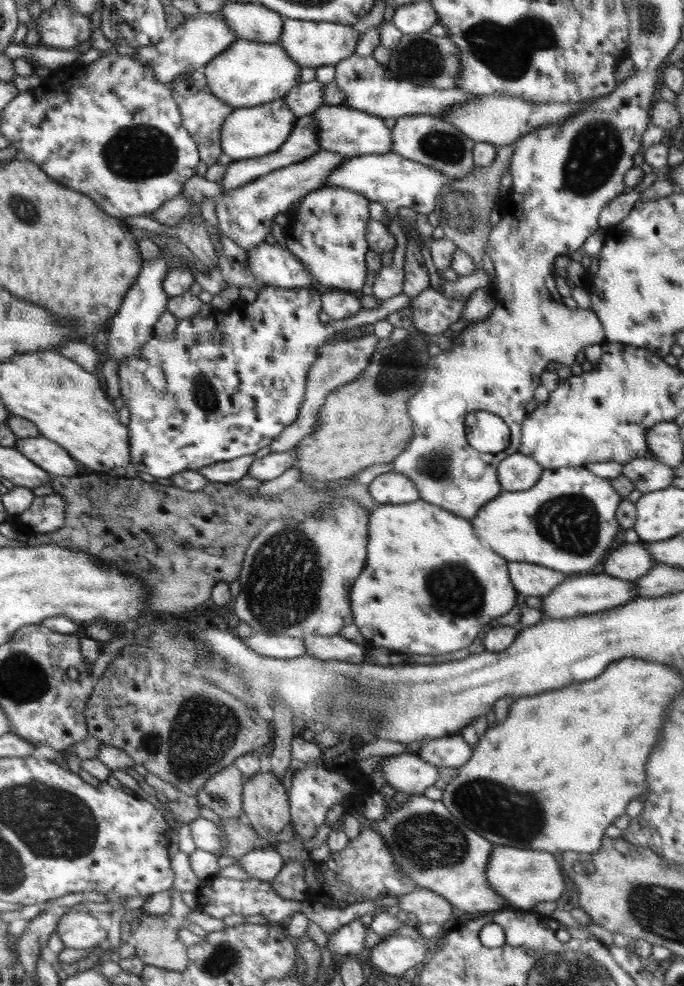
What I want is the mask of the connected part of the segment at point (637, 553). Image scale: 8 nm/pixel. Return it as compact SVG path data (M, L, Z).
M641 540L611 549L601 563L604 574L630 581L638 581L655 566L655 560L641 545Z

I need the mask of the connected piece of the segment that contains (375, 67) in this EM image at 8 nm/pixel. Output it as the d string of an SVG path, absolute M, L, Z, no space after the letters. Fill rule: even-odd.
M356 54L341 60L334 65L334 82L345 94L345 106L361 110L368 114L376 114L382 119L403 117L414 114L442 116L446 111L473 101L479 95L462 90L457 86L446 89L417 85L402 77L396 76L386 63L378 62L372 55L364 57Z

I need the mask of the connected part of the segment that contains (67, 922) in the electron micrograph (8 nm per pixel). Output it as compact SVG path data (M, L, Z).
M64 913L55 931L66 948L86 949L96 947L96 944L106 940L106 930L90 916L90 913Z

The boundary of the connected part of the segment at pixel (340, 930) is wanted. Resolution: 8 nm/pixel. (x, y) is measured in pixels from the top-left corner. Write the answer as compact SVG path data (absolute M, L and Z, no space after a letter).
M359 919L353 920L344 926L338 927L329 937L326 947L333 954L365 956L364 940L368 926Z

